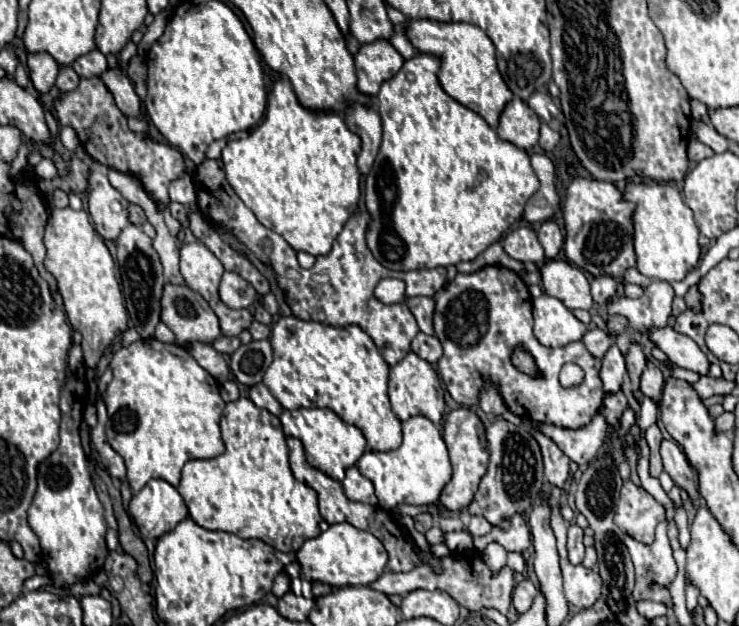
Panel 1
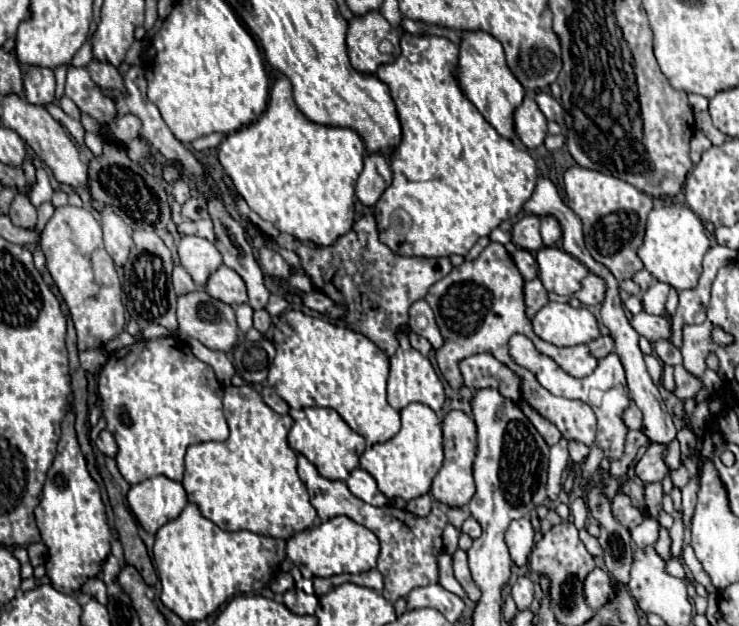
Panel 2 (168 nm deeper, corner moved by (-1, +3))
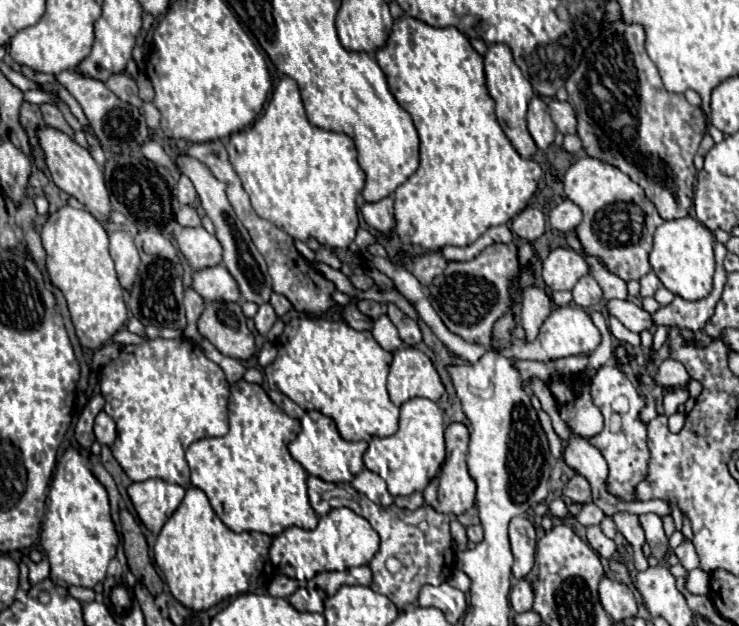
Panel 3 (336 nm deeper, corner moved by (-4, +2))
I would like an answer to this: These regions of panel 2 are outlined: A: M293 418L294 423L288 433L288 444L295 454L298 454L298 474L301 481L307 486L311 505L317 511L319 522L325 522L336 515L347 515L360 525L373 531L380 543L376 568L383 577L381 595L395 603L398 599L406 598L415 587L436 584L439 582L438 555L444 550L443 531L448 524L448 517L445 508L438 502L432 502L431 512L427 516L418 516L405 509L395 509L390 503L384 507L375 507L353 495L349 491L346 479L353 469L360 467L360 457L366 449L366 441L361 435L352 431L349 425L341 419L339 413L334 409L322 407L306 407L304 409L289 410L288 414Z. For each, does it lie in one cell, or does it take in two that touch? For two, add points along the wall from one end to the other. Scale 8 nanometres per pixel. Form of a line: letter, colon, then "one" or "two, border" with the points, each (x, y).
A: two, border (298, 454), (302, 454), (322, 476), (330, 479), (345, 480)

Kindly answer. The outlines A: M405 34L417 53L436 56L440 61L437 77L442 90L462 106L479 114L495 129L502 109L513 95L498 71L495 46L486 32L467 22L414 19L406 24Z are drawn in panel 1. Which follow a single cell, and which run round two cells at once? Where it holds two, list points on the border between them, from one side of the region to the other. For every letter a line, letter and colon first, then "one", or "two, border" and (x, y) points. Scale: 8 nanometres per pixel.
A: one

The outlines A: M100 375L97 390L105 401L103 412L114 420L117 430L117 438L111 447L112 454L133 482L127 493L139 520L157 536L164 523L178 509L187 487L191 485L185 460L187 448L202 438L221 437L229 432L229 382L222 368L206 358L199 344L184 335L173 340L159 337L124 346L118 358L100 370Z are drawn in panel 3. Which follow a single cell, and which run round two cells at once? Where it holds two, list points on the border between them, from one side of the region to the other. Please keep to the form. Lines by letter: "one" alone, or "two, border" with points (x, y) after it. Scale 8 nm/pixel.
A: two, border (133, 483), (151, 477), (160, 477), (186, 488)

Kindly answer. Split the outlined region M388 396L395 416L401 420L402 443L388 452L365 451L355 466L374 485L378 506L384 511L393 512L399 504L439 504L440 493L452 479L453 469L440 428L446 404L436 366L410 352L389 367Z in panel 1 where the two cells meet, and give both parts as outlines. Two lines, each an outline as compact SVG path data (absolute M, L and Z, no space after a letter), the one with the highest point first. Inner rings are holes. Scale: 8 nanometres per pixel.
M410 352L400 362L389 367L388 396L392 410L399 420L406 421L412 416L425 416L437 427L442 426L446 404L439 373L436 366L430 365L415 352Z
M412 416L401 421L401 430L403 439L399 448L388 452L365 451L355 466L374 485L378 506L384 511L393 512L399 504L439 504L440 493L453 474L442 428L425 416Z

